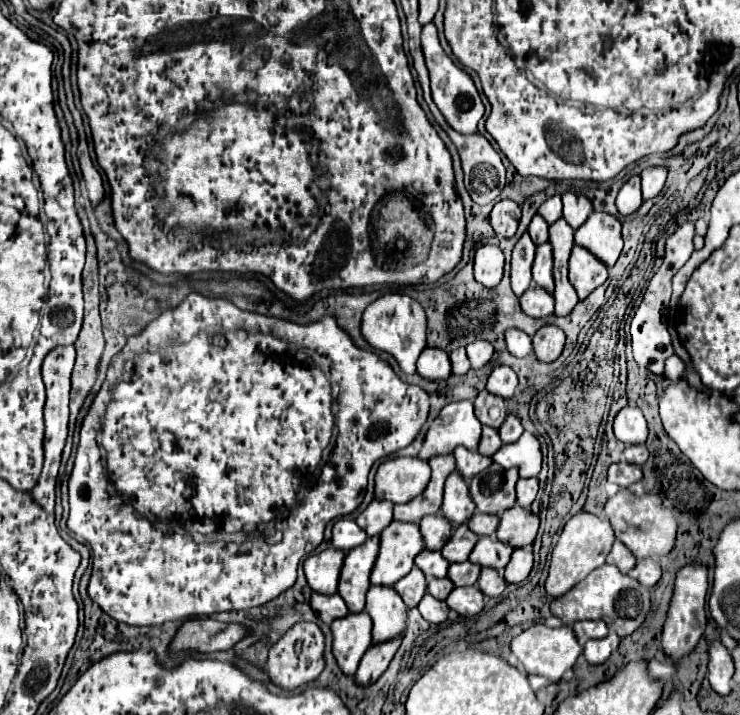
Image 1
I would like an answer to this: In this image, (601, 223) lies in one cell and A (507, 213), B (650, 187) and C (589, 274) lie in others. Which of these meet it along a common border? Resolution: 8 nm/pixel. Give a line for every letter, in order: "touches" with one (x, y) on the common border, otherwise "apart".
A: apart
B: apart
C: touches (592, 254)

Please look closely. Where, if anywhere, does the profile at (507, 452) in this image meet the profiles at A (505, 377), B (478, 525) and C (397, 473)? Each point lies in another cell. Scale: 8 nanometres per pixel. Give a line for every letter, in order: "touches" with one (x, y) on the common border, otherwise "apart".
A: apart
B: apart
C: apart

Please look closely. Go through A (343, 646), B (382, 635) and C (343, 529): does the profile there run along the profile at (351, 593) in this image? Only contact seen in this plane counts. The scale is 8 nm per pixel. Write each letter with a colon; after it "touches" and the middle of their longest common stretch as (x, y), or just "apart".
A: touches (355, 612)
B: touches (365, 598)
C: touches (357, 545)

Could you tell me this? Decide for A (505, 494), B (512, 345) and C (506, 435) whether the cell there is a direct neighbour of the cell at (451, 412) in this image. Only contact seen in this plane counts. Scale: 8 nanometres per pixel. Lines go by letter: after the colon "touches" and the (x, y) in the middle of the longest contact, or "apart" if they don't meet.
A: apart
B: apart
C: apart

